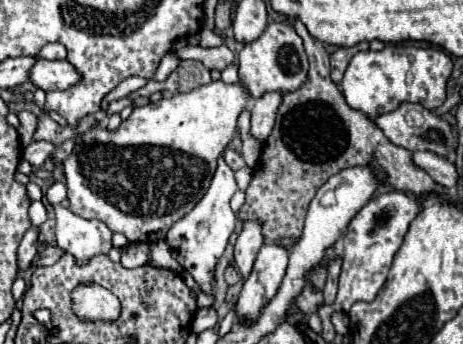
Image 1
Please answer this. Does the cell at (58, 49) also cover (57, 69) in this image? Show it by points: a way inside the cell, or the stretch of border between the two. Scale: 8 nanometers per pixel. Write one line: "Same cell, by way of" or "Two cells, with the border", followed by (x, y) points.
Two cells, with the border (38, 58), (43, 58), (44, 60), (51, 61), (67, 59)

